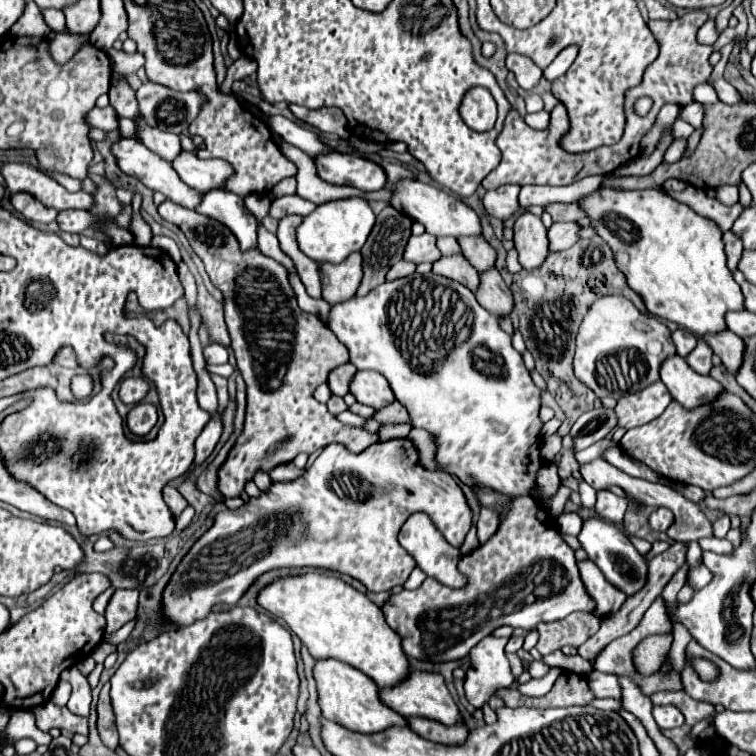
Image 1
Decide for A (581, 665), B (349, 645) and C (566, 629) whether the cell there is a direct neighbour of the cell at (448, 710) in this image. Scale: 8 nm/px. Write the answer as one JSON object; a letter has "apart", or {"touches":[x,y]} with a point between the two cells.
{"A":"apart","B":{"touches":[398,683]},"C":"apart"}

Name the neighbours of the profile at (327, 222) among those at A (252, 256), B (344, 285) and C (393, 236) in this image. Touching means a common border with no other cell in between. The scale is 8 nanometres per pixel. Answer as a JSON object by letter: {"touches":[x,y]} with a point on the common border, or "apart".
{"A":"apart","B":{"touches":[340,261]},"C":{"touches":[371,230]}}

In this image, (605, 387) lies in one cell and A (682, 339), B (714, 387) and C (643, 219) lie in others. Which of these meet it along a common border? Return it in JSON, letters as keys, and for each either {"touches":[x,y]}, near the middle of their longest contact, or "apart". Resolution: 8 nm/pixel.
{"A":{"touches":[673,342]},"B":{"touches":[661,364]},"C":{"touches":[654,316]}}

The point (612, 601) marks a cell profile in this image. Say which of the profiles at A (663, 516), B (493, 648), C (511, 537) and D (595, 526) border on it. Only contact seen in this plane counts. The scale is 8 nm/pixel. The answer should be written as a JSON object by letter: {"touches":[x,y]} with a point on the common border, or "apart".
{"A":"apart","B":"apart","C":{"touches":[585,588]},"D":{"touches":[606,577]}}

